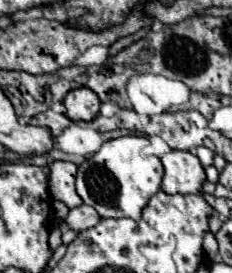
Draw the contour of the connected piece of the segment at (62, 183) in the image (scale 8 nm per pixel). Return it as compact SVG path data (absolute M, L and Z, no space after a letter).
M52 162L48 166L50 170L50 194L64 202L68 208L78 208L82 204L80 198L74 198L74 178L76 178L76 166L72 162Z

